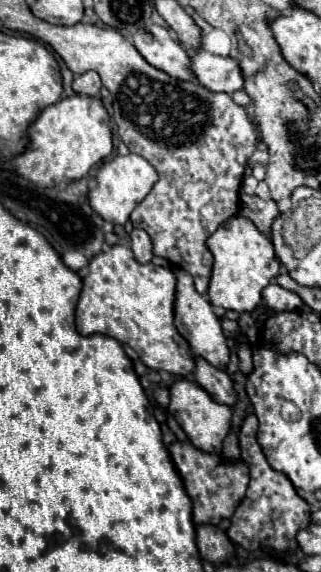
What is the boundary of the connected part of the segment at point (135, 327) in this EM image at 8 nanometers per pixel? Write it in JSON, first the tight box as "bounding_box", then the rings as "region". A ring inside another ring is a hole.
{"bounding_box":[75,245,195,377],"region":[[[113,245],[111,251],[99,253],[97,257],[93,257],[89,265],[79,271],[79,277],[83,279],[83,291],[76,305],[75,323],[81,335],[101,333],[101,335],[113,337],[119,343],[135,349],[139,353],[139,359],[153,371],[167,371],[171,375],[181,375],[181,377],[187,377],[195,371],[195,357],[191,355],[187,341],[179,337],[177,327],[173,323],[177,277],[171,269],[157,267],[153,263],[141,265],[135,261],[133,251],[129,247]]]}

